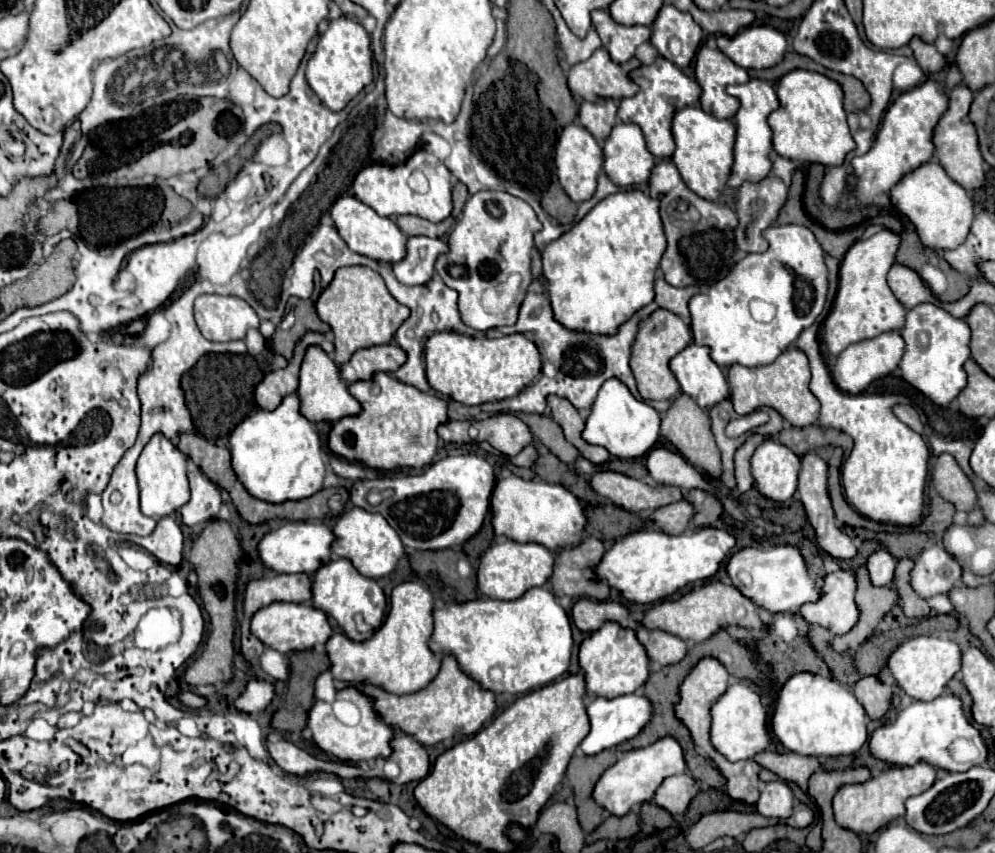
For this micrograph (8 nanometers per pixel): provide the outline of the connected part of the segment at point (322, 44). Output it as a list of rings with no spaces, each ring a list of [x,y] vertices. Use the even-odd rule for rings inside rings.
[[[349,16],[331,20],[325,34],[321,34],[315,54],[307,62],[305,76],[327,108],[343,110],[367,84],[373,82],[373,50],[367,30]]]

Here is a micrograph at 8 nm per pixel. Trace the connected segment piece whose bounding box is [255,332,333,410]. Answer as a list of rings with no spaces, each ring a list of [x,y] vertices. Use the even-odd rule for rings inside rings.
[[[307,332],[301,342],[295,348],[295,356],[289,362],[289,366],[285,370],[275,370],[271,374],[267,374],[263,378],[263,382],[255,388],[257,390],[257,406],[263,410],[275,410],[285,396],[293,394],[297,390],[297,378],[299,378],[299,368],[303,364],[305,358],[305,350],[309,346],[321,346],[329,356],[333,356],[333,342],[327,340],[327,336],[319,334],[319,332]]]

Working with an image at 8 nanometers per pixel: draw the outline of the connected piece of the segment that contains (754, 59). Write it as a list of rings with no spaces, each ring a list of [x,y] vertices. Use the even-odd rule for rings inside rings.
[[[749,26],[733,38],[719,36],[717,46],[741,68],[769,68],[787,52],[785,36],[771,26]]]

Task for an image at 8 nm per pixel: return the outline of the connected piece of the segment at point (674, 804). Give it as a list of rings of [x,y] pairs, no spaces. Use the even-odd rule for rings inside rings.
[[[691,772],[669,776],[655,792],[655,802],[671,812],[673,816],[683,814],[693,800],[693,796],[699,792],[699,782],[691,776]]]

